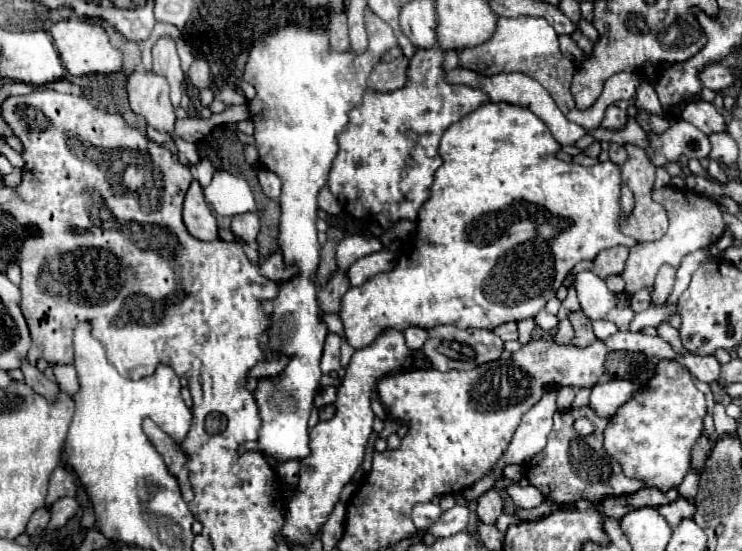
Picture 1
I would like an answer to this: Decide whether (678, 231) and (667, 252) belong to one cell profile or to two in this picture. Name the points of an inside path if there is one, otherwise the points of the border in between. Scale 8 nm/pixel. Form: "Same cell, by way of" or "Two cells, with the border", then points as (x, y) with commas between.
Same cell, by way of (677, 242)

